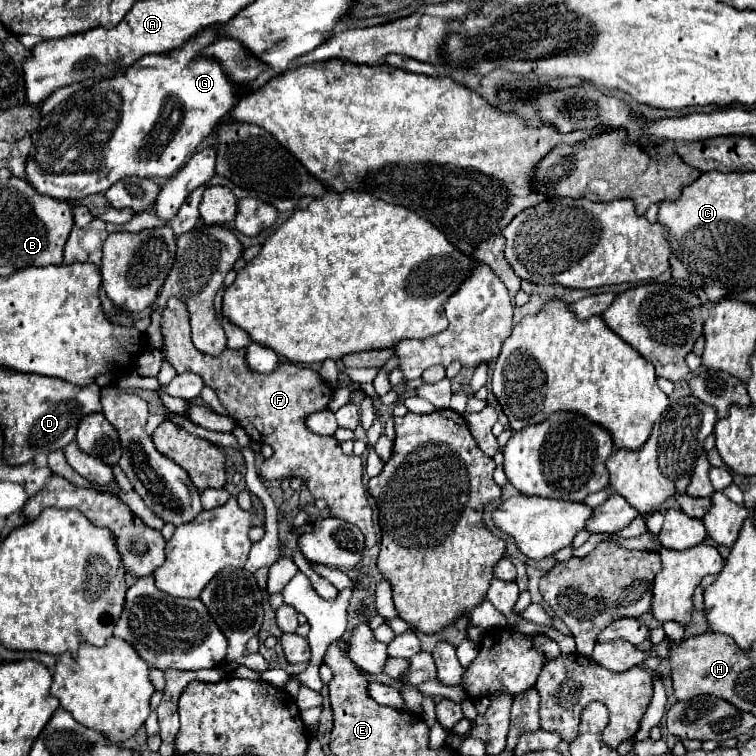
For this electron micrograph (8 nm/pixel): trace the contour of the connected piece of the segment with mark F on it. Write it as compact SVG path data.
M171 298L161 320L165 344L165 358L177 372L195 372L203 378L205 386L211 386L221 404L229 410L229 416L247 432L251 442L269 444L273 456L263 462L261 478L303 478L313 498L323 498L329 508L329 516L343 518L355 524L363 536L365 546L375 546L375 530L371 520L371 506L363 486L363 462L359 456L345 456L341 444L335 438L317 436L305 426L305 416L325 410L333 398L333 388L319 376L319 372L291 362L281 362L273 372L261 374L249 368L245 360L245 348L225 348L219 356L201 354L191 342L189 310L179 298Z

